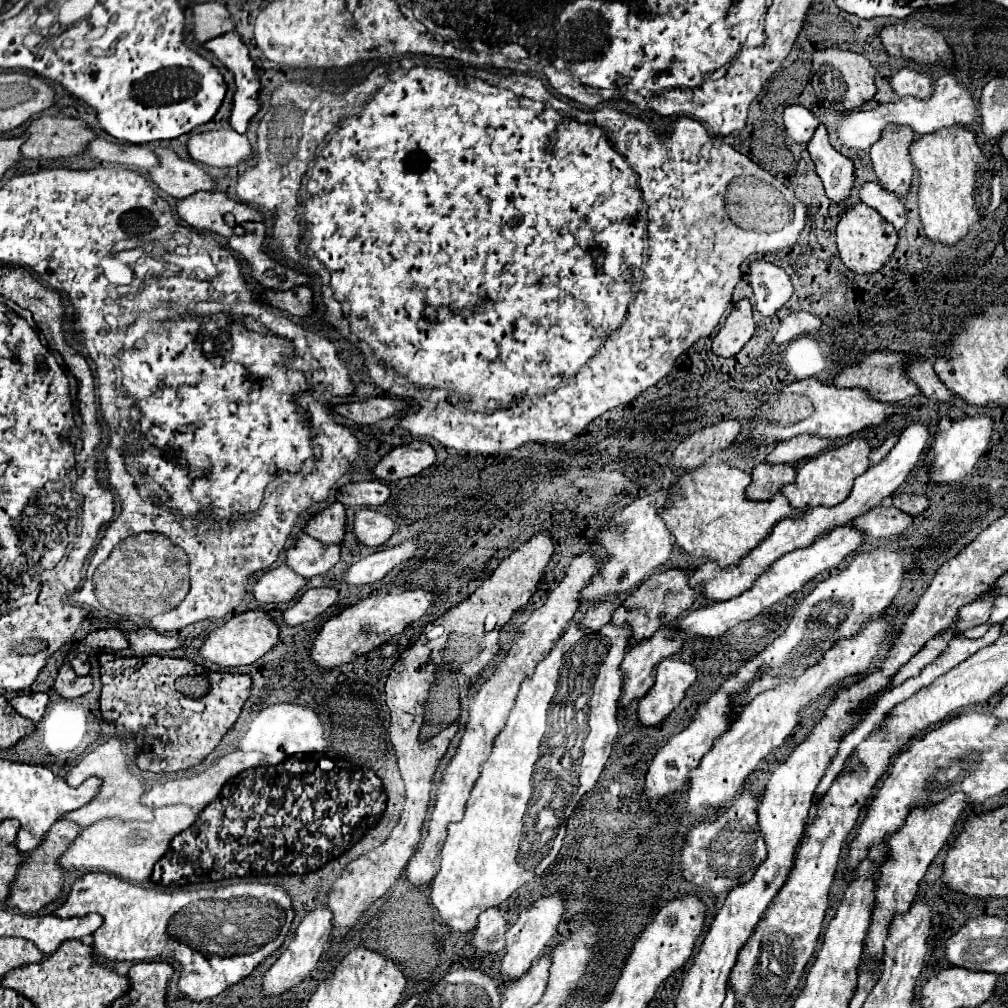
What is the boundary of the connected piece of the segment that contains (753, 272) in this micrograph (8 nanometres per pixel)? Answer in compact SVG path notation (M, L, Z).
M764 260L750 264L750 282L754 288L754 304L762 316L774 316L792 296L792 280L780 268Z

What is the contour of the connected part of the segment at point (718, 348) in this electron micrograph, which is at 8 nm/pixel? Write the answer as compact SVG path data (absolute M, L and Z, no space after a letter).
M744 298L734 304L730 316L724 322L724 328L716 334L712 352L722 358L736 356L746 346L746 342L754 336L754 330L756 324L752 316L752 304L750 300Z

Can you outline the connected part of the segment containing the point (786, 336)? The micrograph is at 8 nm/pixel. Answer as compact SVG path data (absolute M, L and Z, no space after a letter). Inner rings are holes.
M792 312L790 316L786 316L782 320L782 326L778 330L778 334L774 336L776 344L784 344L784 342L792 342L804 334L812 334L822 326L820 318L810 314L810 312Z

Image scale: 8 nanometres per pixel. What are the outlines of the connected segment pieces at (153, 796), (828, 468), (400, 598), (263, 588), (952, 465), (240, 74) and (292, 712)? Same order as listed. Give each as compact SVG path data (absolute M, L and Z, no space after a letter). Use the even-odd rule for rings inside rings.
M238 750L238 752L232 752L232 754L224 756L224 758L220 758L214 766L210 766L208 770L204 770L204 772L200 772L200 774L192 774L192 776L168 780L168 782L164 782L164 784L154 786L152 790L148 790L148 794L142 796L142 800L144 800L144 804L150 806L150 808L160 808L160 806L168 806L168 804L188 804L188 806L192 806L192 808L196 808L196 810L202 810L202 808L206 808L210 802L214 802L214 800L220 796L222 786L224 786L230 778L234 778L234 776L240 774L240 772L244 772L244 770L250 768L252 764L254 764L252 752L240 752L240 750Z
M860 438L852 440L846 446L824 450L820 456L800 466L796 470L796 480L784 486L780 492L790 500L790 506L798 512L806 512L808 508L814 508L814 506L836 506L848 498L856 476L868 470L868 454L870 454L870 444L868 440L860 440Z
M406 590L400 594L376 594L330 618L312 646L312 660L320 668L336 668L352 662L356 656L368 654L384 644L394 634L402 632L412 622L420 620L426 610L436 602L436 594L430 590Z
M278 566L256 580L254 598L262 604L284 604L294 600L306 582L304 576L292 572L288 566Z
M974 416L974 418L964 418L958 420L950 426L950 430L940 432L934 438L934 448L932 448L932 462L928 464L928 478L932 484L958 484L962 482L972 468L976 466L978 458L984 454L988 442L990 442L990 434L994 428L996 420L990 416ZM938 448L942 448L942 452L938 452Z
M228 32L228 34L224 34L224 36L218 36L218 38L214 38L214 40L208 40L208 42L204 44L204 48L210 50L210 52L214 52L214 54L218 56L218 60L234 74L234 80L236 80L238 90L236 90L236 94L234 94L234 108L232 108L232 116L230 116L230 126L232 126L236 132L244 134L244 132L248 130L250 120L252 120L252 118L258 114L258 110L260 110L260 98L258 98L258 96L260 96L260 90L262 90L262 84L260 84L260 80L258 80L258 76L256 76L256 66L254 66L250 54L248 54L248 48L246 48L246 44L242 42L240 34L236 34L236 32Z
M274 704L264 708L254 722L250 724L250 730L244 734L240 740L240 750L256 750L266 754L268 764L278 764L284 758L308 750L320 750L318 746L326 744L324 738L324 728L320 722L320 716L314 708L310 706L300 706L300 704Z

